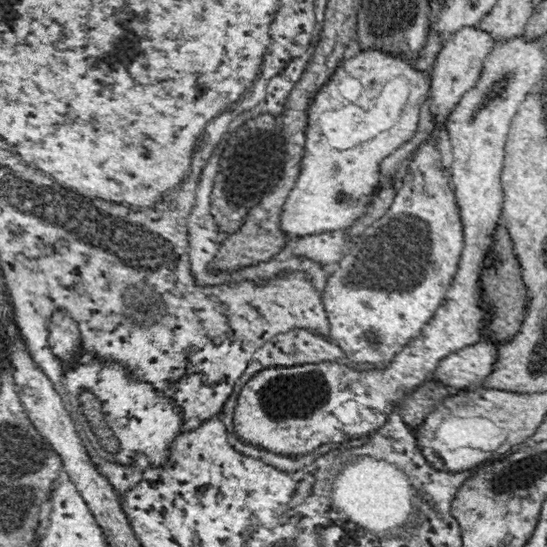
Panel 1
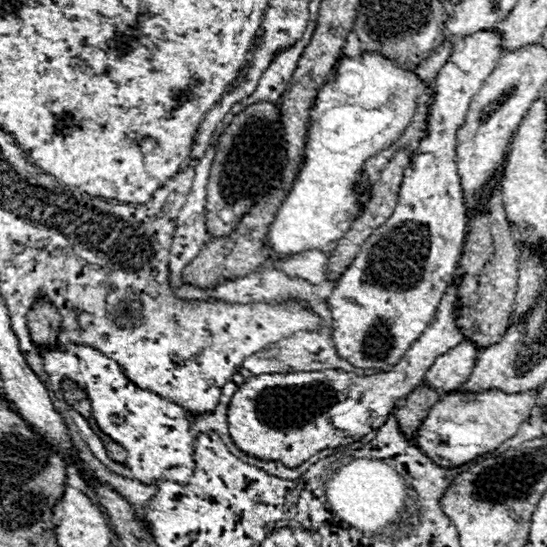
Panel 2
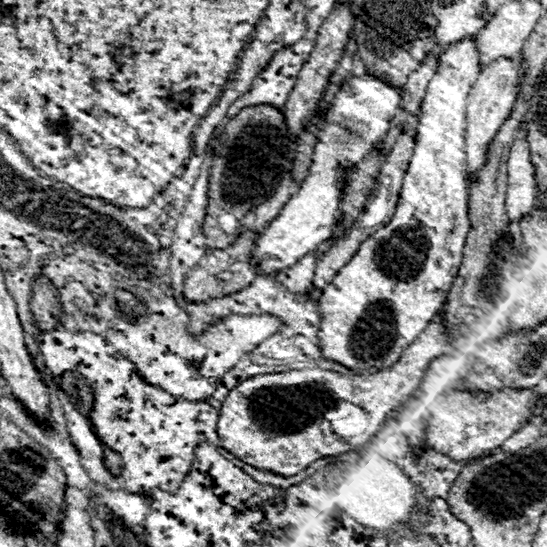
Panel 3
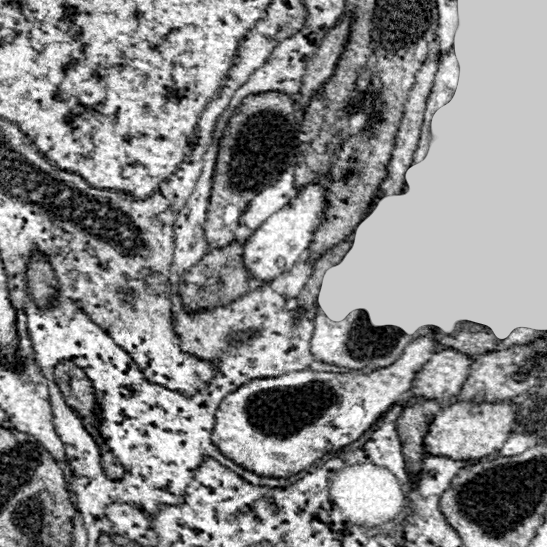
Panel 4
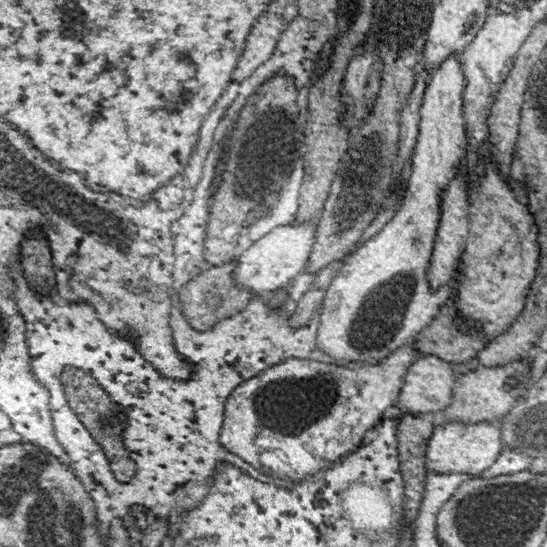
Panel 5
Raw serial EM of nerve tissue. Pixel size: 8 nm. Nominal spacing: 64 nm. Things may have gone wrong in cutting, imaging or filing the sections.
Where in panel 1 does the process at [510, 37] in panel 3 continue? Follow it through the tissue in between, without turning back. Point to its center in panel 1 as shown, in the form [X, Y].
[507, 20]

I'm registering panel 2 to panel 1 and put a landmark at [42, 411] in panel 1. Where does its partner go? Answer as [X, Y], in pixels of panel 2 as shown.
[35, 408]

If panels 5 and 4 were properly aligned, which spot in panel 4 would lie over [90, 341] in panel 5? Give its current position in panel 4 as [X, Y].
[85, 334]

